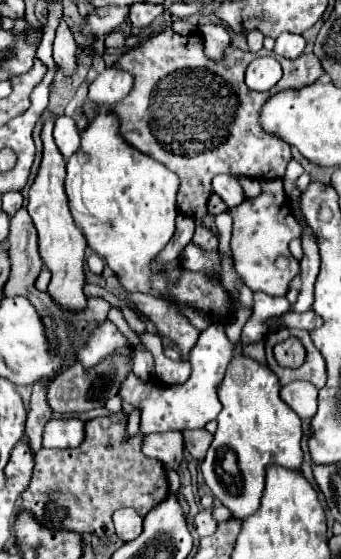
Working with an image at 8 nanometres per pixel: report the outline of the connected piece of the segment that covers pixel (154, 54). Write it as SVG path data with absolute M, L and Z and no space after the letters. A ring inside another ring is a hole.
M166 28L166 30L150 36L142 46L120 56L120 60L112 64L112 68L126 70L134 78L134 86L128 92L128 96L124 96L122 102L116 102L110 106L110 110L114 112L114 116L120 122L120 136L132 148L136 148L138 152L164 164L180 178L178 210L194 220L202 220L206 216L206 204L212 194L210 182L216 174L244 174L244 176L250 176L256 180L278 180L284 176L286 166L292 160L290 146L286 142L282 142L280 138L266 134L260 128L260 124L258 124L260 106L266 102L266 98L270 94L276 94L284 88L302 88L302 86L314 84L324 72L322 72L320 60L314 54L302 54L296 60L284 60L282 56L278 56L276 60L280 62L280 66L284 70L280 82L266 92L256 92L244 84L244 70L258 56L274 58L274 52L268 52L262 48L260 52L252 54L252 52L244 52L240 48L228 46L222 64L214 64L204 56L200 36L196 36L196 34L180 36L172 28Z

